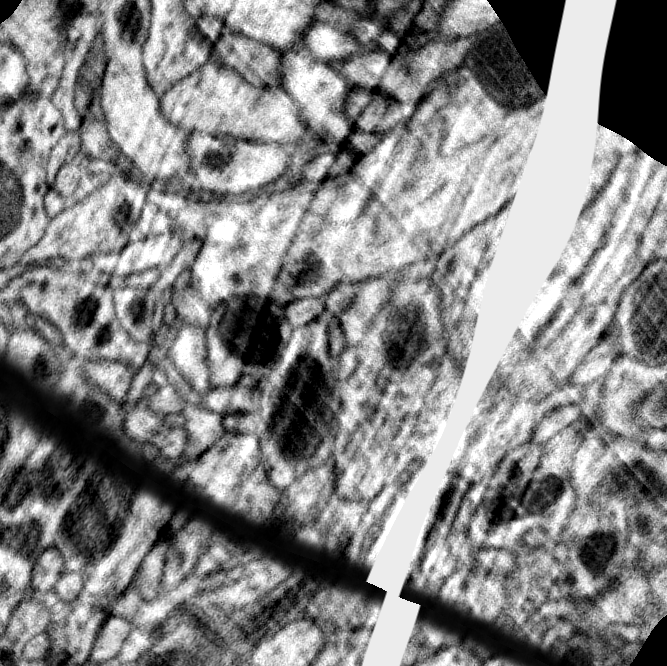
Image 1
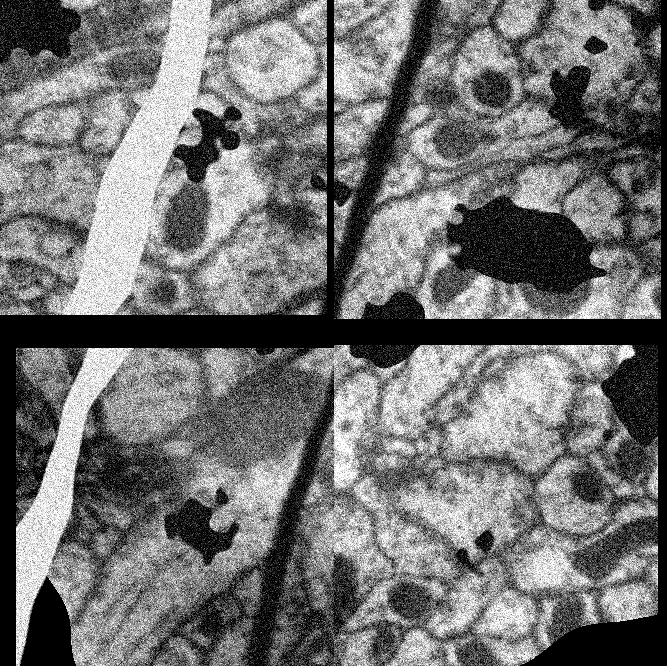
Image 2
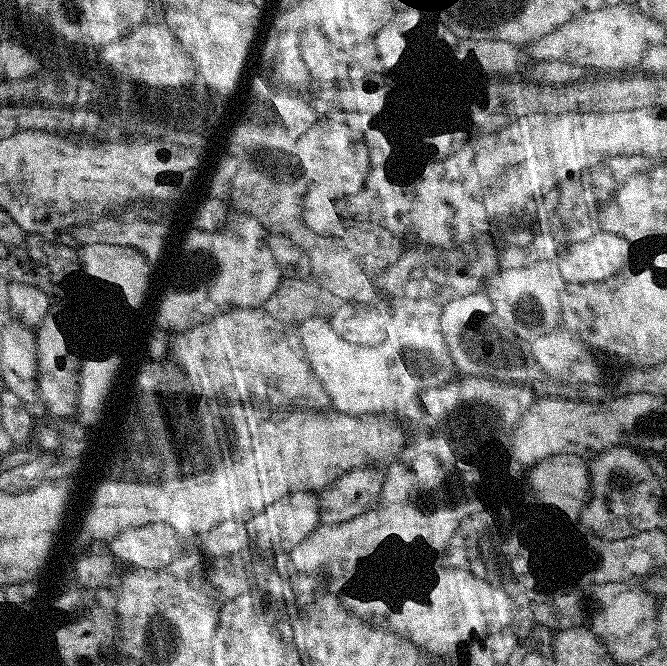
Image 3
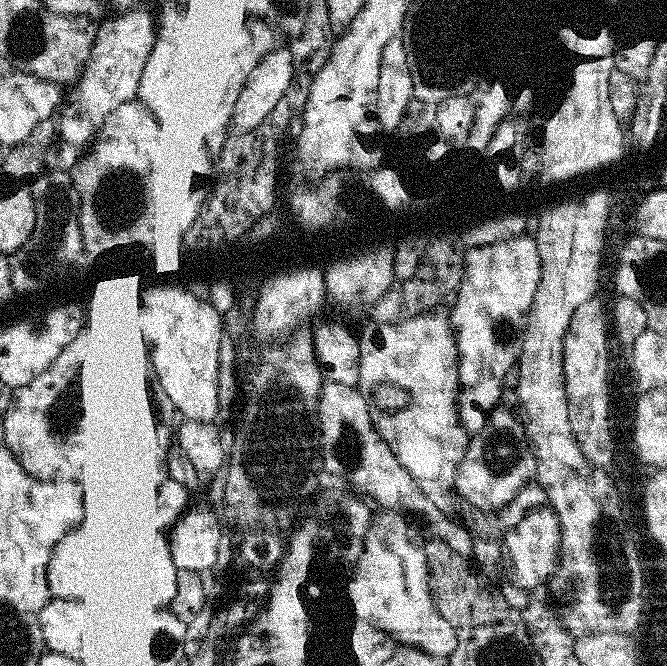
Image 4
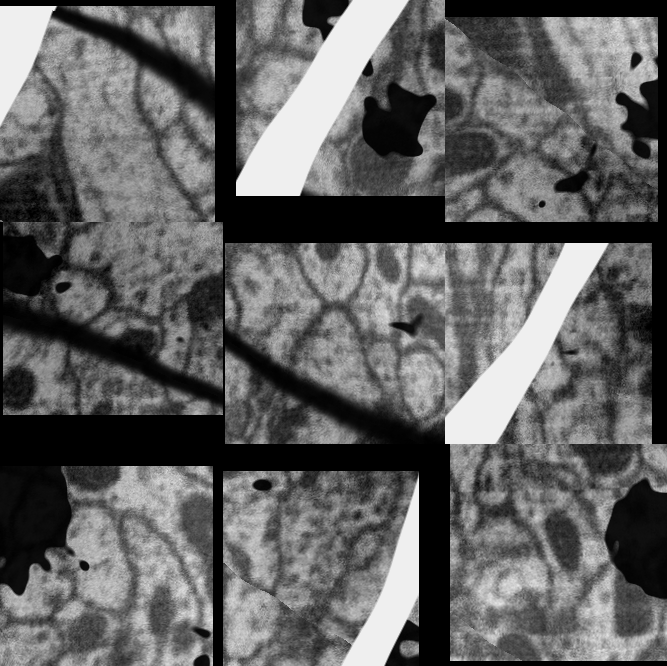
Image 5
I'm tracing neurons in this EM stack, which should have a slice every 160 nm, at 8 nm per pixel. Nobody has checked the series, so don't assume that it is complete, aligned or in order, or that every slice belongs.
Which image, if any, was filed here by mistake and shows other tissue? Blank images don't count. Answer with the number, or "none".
1

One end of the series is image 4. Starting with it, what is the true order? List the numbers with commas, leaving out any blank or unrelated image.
4, 3, 2, 5

